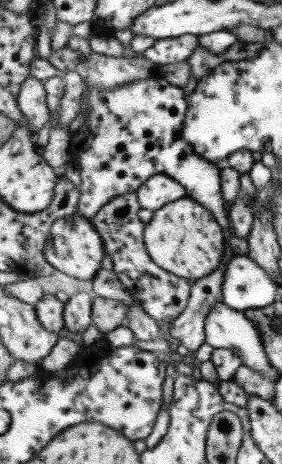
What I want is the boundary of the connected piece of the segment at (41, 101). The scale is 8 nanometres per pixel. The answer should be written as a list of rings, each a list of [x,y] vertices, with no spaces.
[[[28,77],[23,82],[18,102],[24,116],[30,121],[30,128],[34,132],[42,130],[46,126],[46,122],[50,120],[50,108],[46,102],[44,81],[38,77]]]

